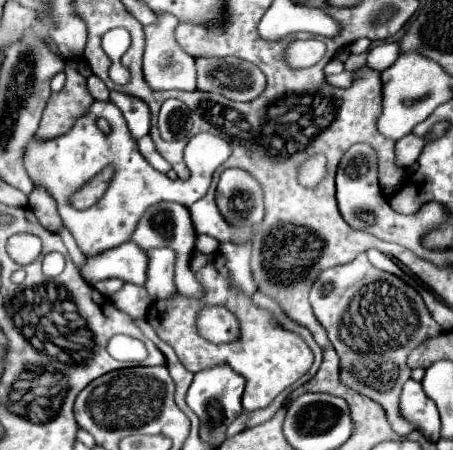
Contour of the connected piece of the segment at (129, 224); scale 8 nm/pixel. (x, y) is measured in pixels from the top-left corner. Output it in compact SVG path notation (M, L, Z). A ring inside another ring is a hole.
M93 101L89 111L83 117L79 117L65 135L59 135L55 139L31 137L23 153L23 165L33 185L47 189L47 193L57 201L63 225L75 237L79 249L85 255L95 255L103 249L113 249L115 245L125 243L135 229L135 221L139 221L143 209L147 209L149 205L155 205L159 201L175 201L189 207L207 193L213 171L221 167L231 155L231 143L207 131L193 135L189 143L193 143L193 173L187 181L173 181L167 175L153 169L147 163L147 159L139 153L119 107L111 101ZM99 117L109 119L111 133L103 133L101 129L97 129L95 121ZM105 167L113 167L115 173L101 201L89 207L87 213L73 209L67 203L67 195L73 195L81 185L85 185L93 175L97 175Z

